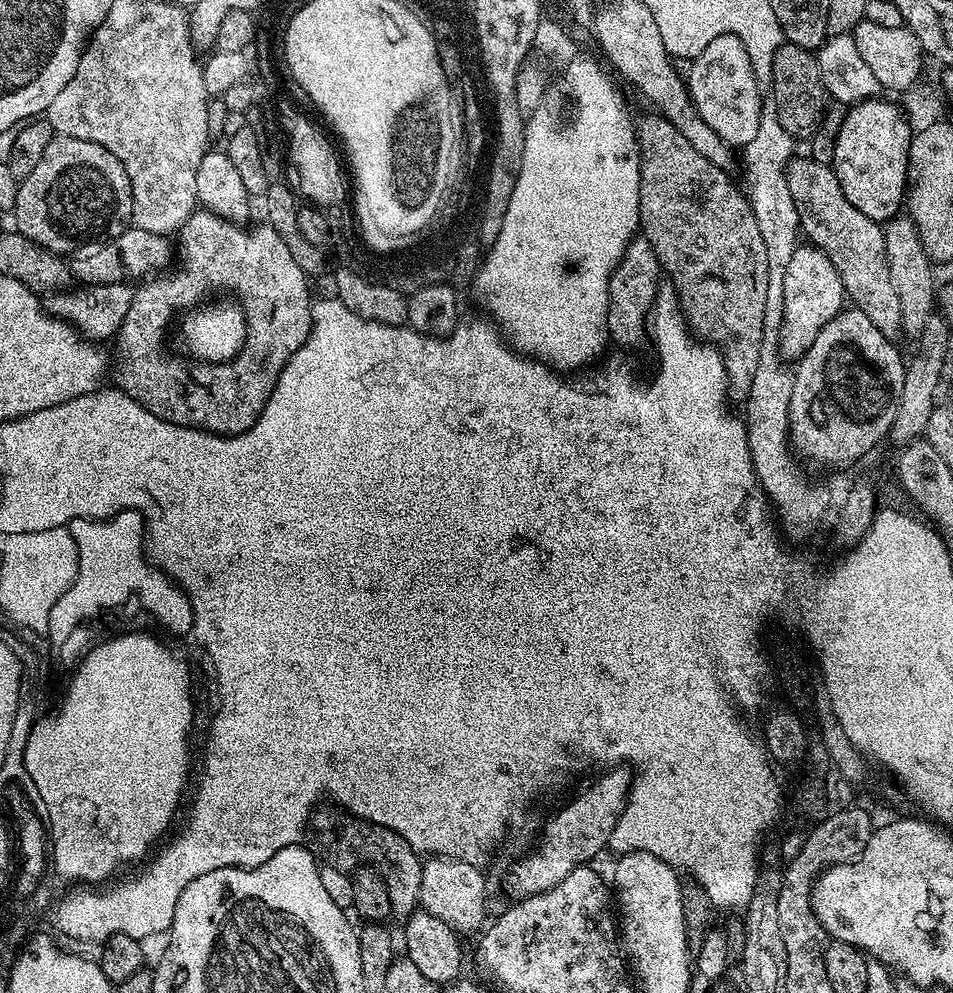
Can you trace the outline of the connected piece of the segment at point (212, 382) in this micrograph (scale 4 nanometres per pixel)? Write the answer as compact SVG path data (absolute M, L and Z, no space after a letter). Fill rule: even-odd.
M192 212L178 233L178 263L171 270L153 274L135 285L130 311L126 313L126 318L114 337L114 345L120 351L120 365L117 368L115 365L114 368L114 384L119 391L125 392L130 398L134 398L134 402L150 410L150 414L166 422L174 422L187 428L200 428L216 436L237 436L254 426L270 394L276 388L286 362L290 362L302 342L306 342L312 329L314 300L313 297L308 297L310 280L305 276L302 266L294 262L294 257L290 255L290 246L286 246L286 242L278 238L276 231L267 222L261 223L261 228L256 228L253 232L247 232L246 229L247 227L233 224L231 220L224 220L213 212ZM223 288L228 291L225 293L234 294L244 310L244 319L248 321L246 338L244 345L240 347L240 353L234 359L224 360L221 364L209 364L202 360L185 358L183 355L171 356L164 349L164 335L167 334L172 319L174 324L178 314L197 307L205 299L203 296L207 292L220 292Z

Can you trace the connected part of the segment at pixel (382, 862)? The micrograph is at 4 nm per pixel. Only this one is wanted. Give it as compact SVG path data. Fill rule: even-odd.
M332 810L336 812L320 812L313 811L310 817L310 827L307 829L306 836L310 841L310 847L317 859L323 862L327 867L334 870L342 870L349 874L356 871L357 868L363 866L371 868L373 872L379 874L382 882L386 886L386 890L390 894L390 902L392 903L392 916L398 918L407 918L417 909L420 903L419 884L422 882L422 860L414 849L410 846L410 842L406 842L406 838L402 838L394 830L390 830L386 826L378 826L372 824L368 820L360 820L357 816L351 815L343 810Z

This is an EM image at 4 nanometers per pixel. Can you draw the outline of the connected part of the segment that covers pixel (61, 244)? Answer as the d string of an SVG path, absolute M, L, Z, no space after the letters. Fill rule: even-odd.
M53 135L38 166L34 166L31 174L19 181L19 185L18 202L14 209L15 231L57 254L71 254L83 244L113 240L129 227L132 219L132 187L122 162L118 162L110 150L82 138Z

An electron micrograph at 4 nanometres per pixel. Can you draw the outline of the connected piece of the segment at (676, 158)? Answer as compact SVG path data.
M659 114L639 117L636 124L636 141L640 147L640 228L642 234L650 242L654 254L658 258L663 275L670 281L672 289L676 291L676 300L680 303L680 310L684 314L684 323L701 341L715 346L724 359L724 369L728 371L728 387L733 393L736 392L740 398L747 397L751 388L751 380L758 369L759 347L762 346L763 338L763 303L766 299L767 284L767 262L766 247L762 242L762 233L758 226L758 219L755 218L754 210L749 204L749 199L743 191L736 189L736 184L727 175L725 169L720 168L710 158L702 158L690 142L674 127L671 122L665 120Z

